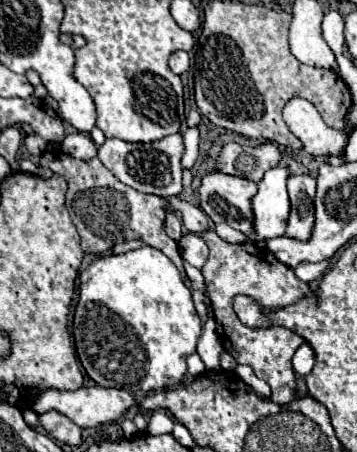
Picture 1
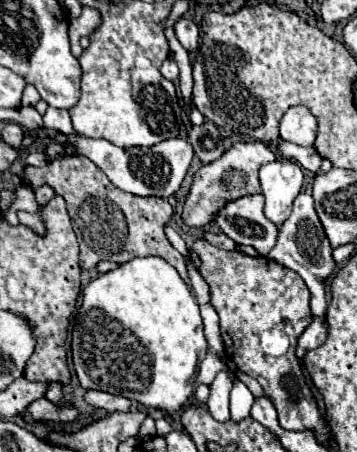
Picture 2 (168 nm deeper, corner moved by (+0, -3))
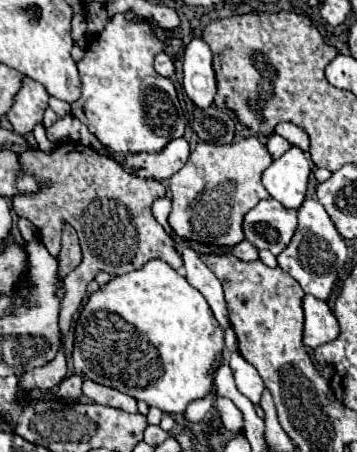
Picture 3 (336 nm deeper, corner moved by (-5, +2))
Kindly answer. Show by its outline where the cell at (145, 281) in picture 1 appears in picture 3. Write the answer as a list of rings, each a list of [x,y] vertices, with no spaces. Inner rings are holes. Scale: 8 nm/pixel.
[[[161,259],[147,261],[133,273],[117,275],[99,291],[95,291],[81,309],[75,327],[73,365],[79,377],[87,377],[95,383],[109,385],[121,393],[145,401],[163,413],[183,413],[195,399],[205,397],[213,389],[211,373],[213,361],[223,351],[223,331],[213,317],[205,297],[187,283],[169,263]]]

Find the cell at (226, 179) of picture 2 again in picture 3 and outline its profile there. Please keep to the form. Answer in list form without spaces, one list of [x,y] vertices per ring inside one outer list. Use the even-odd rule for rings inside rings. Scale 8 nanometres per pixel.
[[[257,137],[217,147],[211,143],[199,143],[189,155],[185,167],[169,179],[169,189],[173,193],[169,223],[173,233],[181,239],[197,239],[211,245],[233,247],[239,243],[243,239],[243,215],[261,199],[269,197],[267,189],[261,185],[261,173],[271,165],[271,161],[267,145]]]

